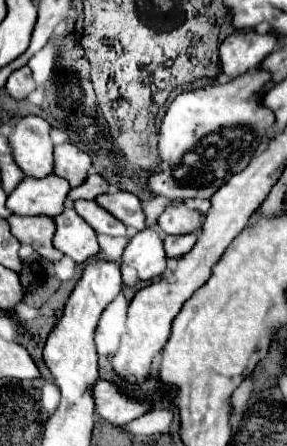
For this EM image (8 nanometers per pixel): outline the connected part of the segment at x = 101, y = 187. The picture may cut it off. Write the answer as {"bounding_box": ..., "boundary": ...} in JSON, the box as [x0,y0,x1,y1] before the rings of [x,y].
{"bounding_box":[67,174,107,202],"boundary":[[[89,174],[81,186],[69,190],[67,202],[75,202],[75,200],[79,200],[79,198],[93,200],[95,196],[99,196],[99,194],[103,194],[103,192],[107,192],[107,182],[105,182],[99,174]]]}

